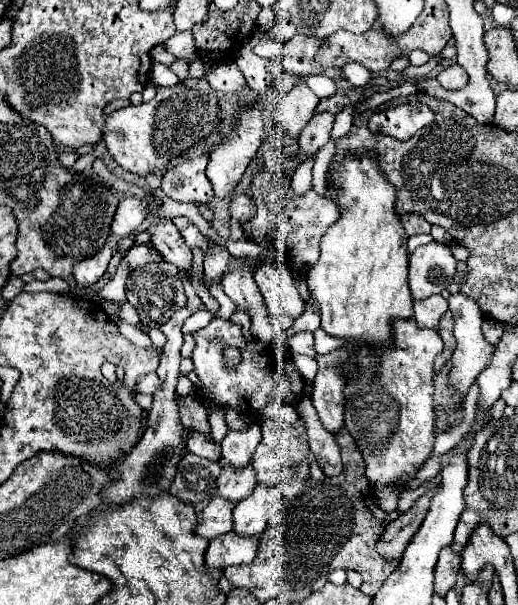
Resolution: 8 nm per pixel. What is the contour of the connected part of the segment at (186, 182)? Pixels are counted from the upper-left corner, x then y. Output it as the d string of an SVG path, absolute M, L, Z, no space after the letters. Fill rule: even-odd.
M201 154L193 160L185 160L183 164L165 172L161 190L165 196L179 202L211 202L213 190L211 182L205 174L209 162L209 154Z

